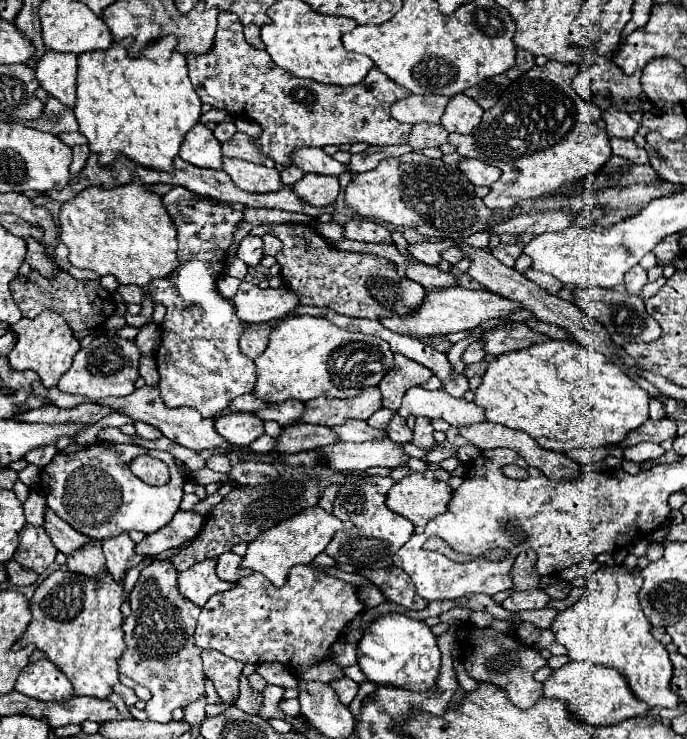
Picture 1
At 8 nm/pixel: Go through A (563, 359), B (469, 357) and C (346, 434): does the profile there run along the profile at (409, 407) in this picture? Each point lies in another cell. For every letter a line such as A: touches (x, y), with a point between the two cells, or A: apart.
A: touches (481, 408)
B: apart
C: apart

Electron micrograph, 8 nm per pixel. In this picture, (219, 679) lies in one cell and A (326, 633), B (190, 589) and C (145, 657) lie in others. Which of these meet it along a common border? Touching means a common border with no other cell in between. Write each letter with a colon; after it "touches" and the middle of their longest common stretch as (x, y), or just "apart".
A: touches (224, 654)
B: apart
C: touches (202, 664)

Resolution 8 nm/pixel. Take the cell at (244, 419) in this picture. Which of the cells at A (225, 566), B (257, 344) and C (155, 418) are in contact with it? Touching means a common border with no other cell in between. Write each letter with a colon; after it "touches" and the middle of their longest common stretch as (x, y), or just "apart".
A: apart
B: apart
C: touches (222, 436)

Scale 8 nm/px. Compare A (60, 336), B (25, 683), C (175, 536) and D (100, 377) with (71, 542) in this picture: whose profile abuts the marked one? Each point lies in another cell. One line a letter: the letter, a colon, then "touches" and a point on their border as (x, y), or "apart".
A: apart
B: apart
C: apart
D: apart

